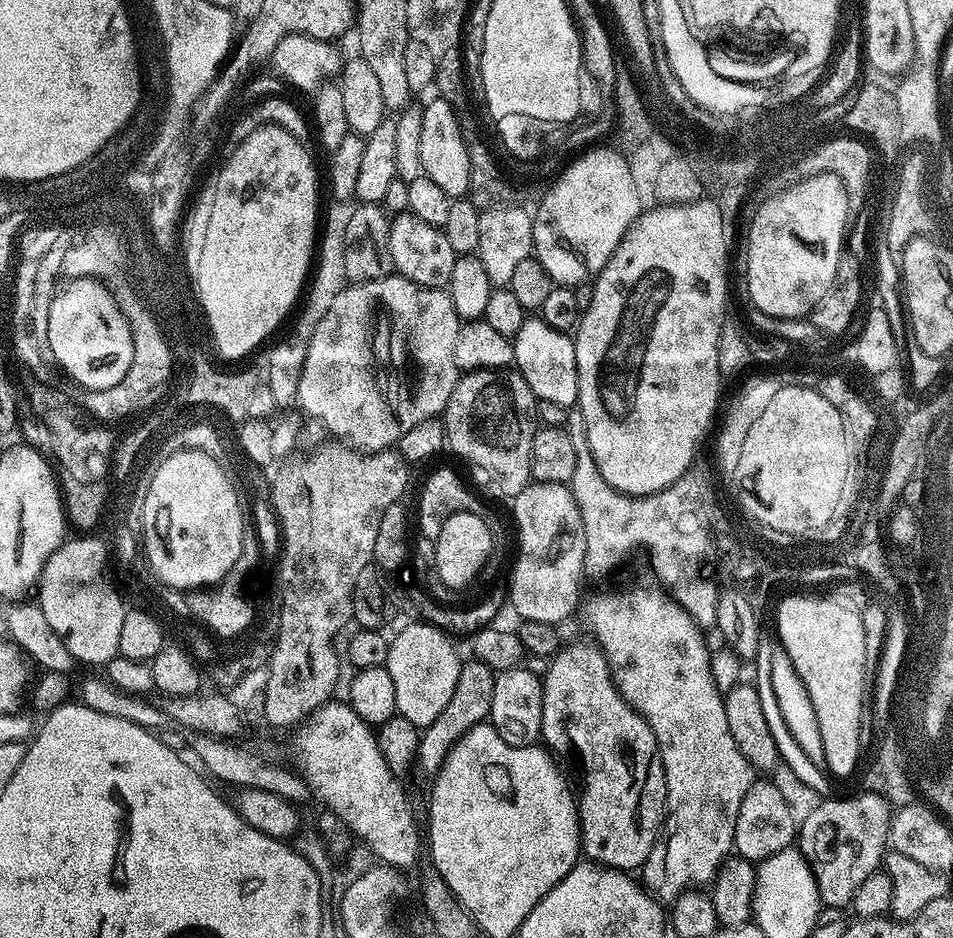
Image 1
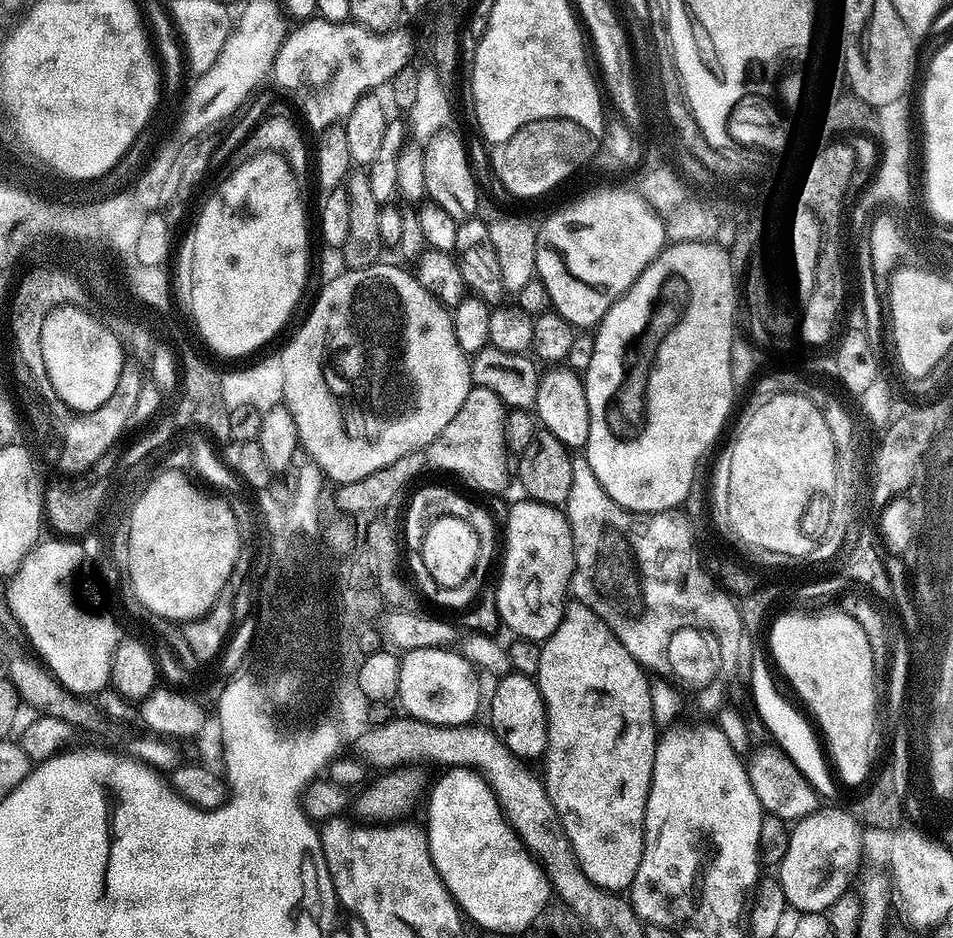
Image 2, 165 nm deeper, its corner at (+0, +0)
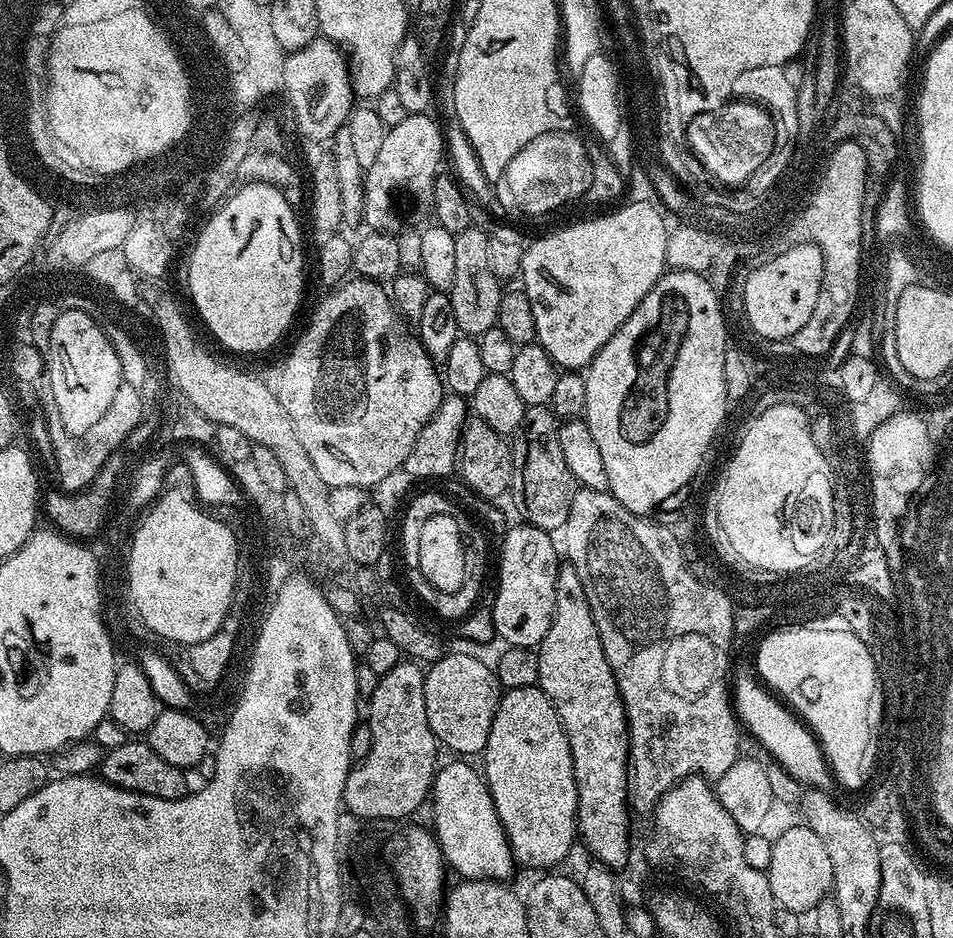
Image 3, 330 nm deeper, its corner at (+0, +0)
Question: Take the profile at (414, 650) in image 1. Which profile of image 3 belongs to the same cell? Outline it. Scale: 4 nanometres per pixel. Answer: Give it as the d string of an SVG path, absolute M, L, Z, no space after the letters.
M449 651L424 673L424 705L430 730L437 741L464 758L483 753L490 738L496 707L500 705L502 689L491 663L483 664L468 652Z

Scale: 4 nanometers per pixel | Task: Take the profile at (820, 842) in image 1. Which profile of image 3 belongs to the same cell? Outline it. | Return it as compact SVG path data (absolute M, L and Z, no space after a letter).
M799 823L773 839L770 866L766 875L779 907L807 914L833 891L832 864L819 835L807 823Z

